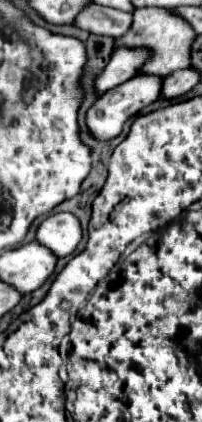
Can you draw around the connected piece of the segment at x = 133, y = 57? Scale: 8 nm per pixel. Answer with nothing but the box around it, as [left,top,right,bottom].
[93,48,151,96]

